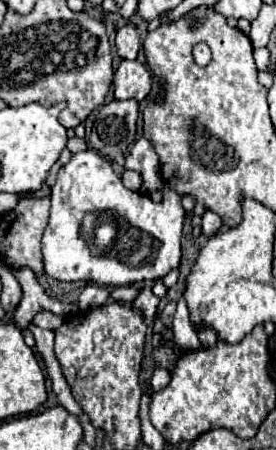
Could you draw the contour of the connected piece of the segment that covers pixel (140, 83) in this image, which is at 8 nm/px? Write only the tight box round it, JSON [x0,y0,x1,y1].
[115,61,153,101]

